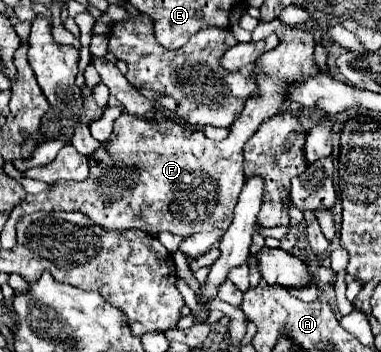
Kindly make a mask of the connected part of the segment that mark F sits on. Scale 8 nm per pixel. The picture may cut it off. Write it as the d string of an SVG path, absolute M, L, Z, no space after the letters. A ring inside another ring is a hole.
M288 29L284 33L282 43L264 53L258 59L258 69L254 69L258 89L246 101L246 107L238 115L238 119L230 125L230 133L224 141L210 141L198 129L184 129L176 119L156 111L152 119L138 115L120 115L114 123L116 139L100 143L100 147L90 155L90 175L84 181L56 181L48 191L38 195L28 195L22 201L24 213L34 211L80 211L88 215L94 223L102 225L106 231L124 231L124 229L142 229L148 235L158 235L158 231L168 229L174 235L190 235L206 229L228 229L232 223L232 213L242 191L244 179L244 157L242 147L258 131L260 123L268 117L276 115L284 103L290 87L298 81L314 77L320 67L314 63L314 37L306 29Z

